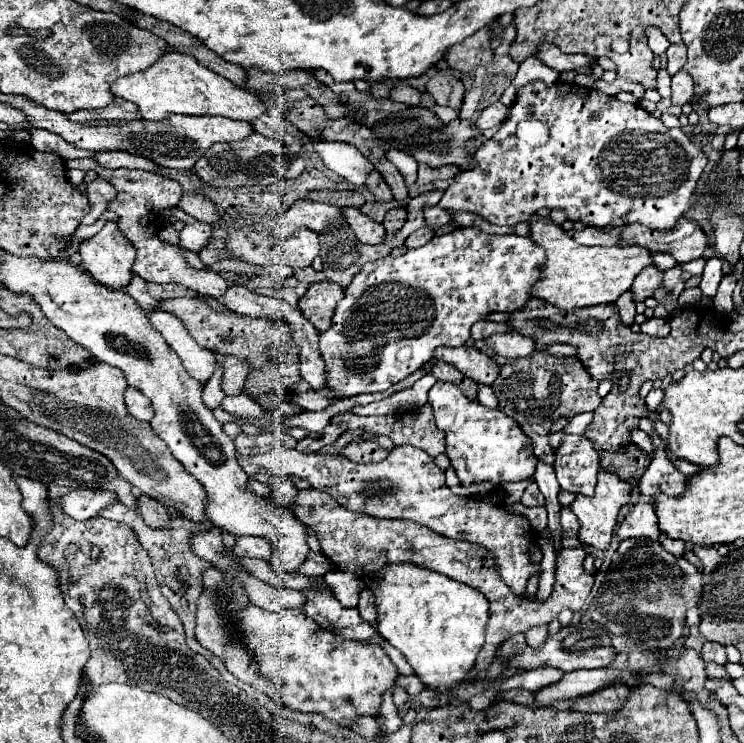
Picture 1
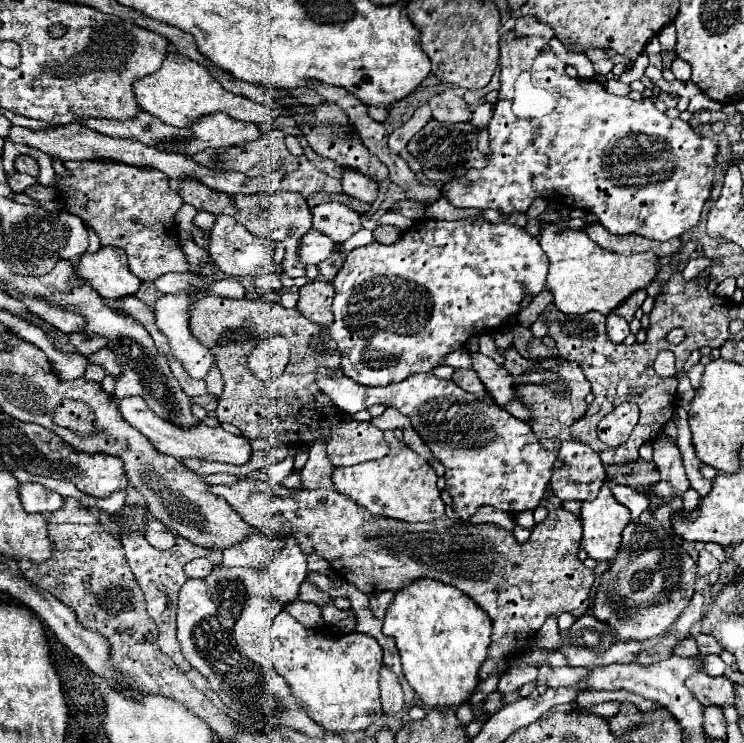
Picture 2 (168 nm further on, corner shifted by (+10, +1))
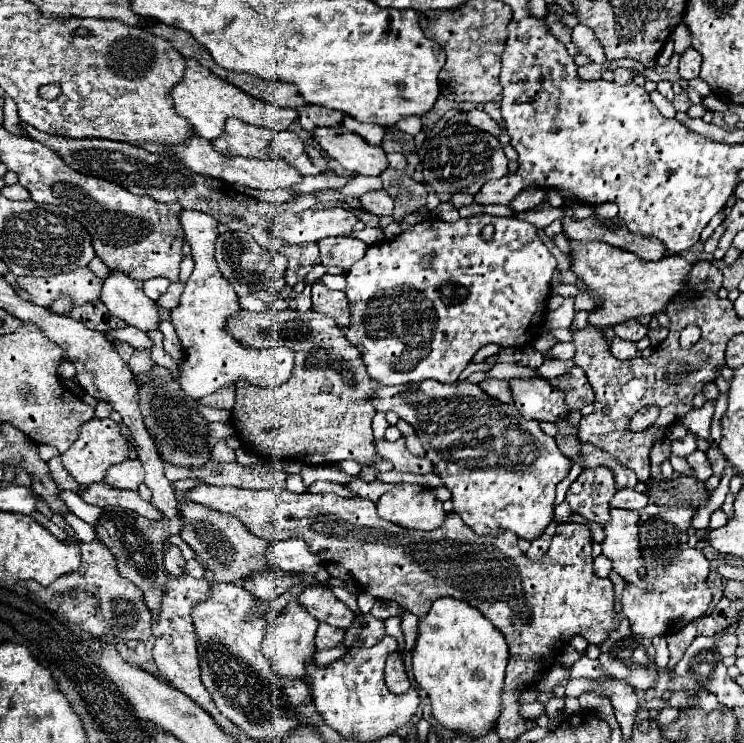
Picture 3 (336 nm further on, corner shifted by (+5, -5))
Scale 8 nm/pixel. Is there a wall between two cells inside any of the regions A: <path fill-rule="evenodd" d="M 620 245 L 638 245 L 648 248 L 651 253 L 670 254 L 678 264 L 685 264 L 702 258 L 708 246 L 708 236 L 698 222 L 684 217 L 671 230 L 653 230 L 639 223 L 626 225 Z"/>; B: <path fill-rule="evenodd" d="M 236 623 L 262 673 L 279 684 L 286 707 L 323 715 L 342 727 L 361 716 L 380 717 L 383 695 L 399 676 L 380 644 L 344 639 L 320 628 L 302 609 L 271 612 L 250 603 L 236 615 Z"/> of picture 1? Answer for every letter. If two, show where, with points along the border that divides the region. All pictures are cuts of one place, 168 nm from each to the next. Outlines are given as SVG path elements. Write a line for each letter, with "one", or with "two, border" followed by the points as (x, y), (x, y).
A: one
B: one

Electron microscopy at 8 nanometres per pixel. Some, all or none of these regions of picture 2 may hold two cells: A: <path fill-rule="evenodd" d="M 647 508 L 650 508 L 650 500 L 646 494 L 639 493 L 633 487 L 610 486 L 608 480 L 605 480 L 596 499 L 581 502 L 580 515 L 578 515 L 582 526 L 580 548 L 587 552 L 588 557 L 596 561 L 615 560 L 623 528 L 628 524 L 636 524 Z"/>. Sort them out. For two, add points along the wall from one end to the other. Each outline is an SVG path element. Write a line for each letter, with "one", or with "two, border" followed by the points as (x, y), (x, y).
A: two, border (611, 486), (610, 491), (612, 494), (629, 512), (630, 523)

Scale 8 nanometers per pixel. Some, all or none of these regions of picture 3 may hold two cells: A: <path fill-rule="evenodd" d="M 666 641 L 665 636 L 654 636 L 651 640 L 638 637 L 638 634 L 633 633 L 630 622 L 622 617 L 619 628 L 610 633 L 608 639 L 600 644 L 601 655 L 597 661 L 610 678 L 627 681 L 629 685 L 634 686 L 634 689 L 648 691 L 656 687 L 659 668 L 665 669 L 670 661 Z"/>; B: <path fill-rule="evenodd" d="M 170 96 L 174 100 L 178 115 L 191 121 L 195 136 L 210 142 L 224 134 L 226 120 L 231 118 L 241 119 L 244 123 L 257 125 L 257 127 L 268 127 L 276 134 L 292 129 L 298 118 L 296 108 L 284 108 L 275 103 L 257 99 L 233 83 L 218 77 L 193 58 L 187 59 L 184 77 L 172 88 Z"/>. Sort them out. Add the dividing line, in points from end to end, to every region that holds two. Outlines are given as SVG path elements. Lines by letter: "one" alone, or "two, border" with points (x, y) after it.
A: two, border (651, 640), (655, 653), (654, 661), (659, 667)
B: one

